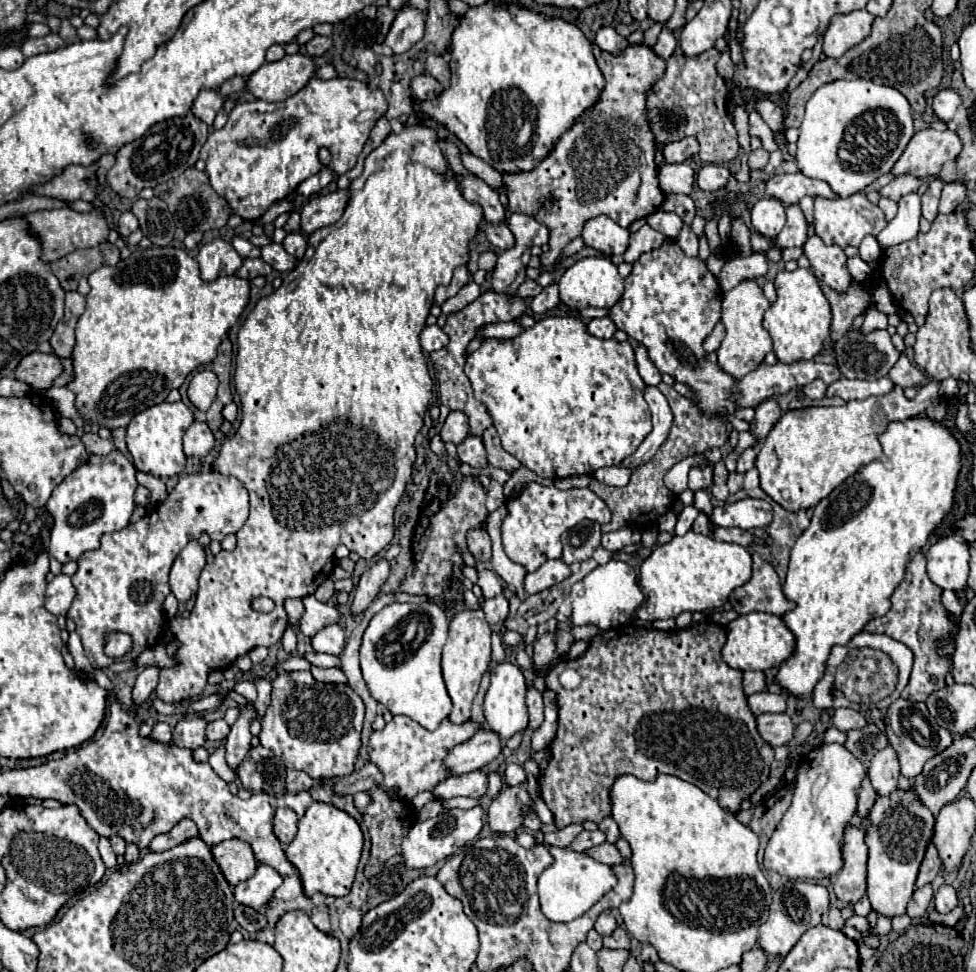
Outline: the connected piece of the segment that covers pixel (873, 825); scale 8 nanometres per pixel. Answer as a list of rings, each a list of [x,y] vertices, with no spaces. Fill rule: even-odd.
[[[895,790],[887,798],[877,798],[875,806],[869,812],[869,826],[865,836],[865,842],[869,846],[867,896],[871,900],[871,908],[877,914],[883,914],[887,918],[905,914],[905,906],[915,890],[919,864],[933,834],[933,824],[933,814],[917,800],[913,790]]]

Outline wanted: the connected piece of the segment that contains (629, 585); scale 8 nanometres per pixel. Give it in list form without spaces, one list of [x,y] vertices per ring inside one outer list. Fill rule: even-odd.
[[[611,560],[603,566],[597,566],[593,572],[589,572],[581,582],[577,582],[571,588],[571,606],[573,606],[571,622],[573,626],[593,624],[601,630],[619,628],[629,624],[631,616],[635,614],[635,608],[639,608],[643,600],[645,596],[639,590],[635,570],[625,562]]]

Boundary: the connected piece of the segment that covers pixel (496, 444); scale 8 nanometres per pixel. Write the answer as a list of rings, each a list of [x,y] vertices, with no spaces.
[[[491,426],[485,430],[483,434],[483,444],[485,444],[485,450],[487,450],[487,458],[489,458],[489,464],[495,466],[495,468],[503,468],[503,470],[517,470],[521,466],[521,462],[517,458],[513,458],[509,452],[505,452],[501,448],[501,442],[499,442],[499,436],[497,436],[497,430]]]

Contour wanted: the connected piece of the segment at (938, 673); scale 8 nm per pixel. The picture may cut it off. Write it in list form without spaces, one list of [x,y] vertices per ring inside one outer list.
[[[917,552],[915,558],[907,564],[905,578],[899,584],[899,588],[895,590],[891,602],[893,602],[891,610],[885,616],[869,620],[865,624],[865,632],[885,634],[885,636],[889,636],[897,642],[903,642],[907,648],[911,648],[911,652],[915,656],[915,662],[913,662],[909,684],[905,686],[901,696],[905,700],[911,700],[911,702],[925,702],[931,692],[935,692],[939,688],[945,688],[945,674],[949,672],[951,662],[937,654],[935,644],[941,636],[947,636],[955,628],[949,622],[949,612],[941,604],[941,588],[935,586],[927,576],[923,552]]]

